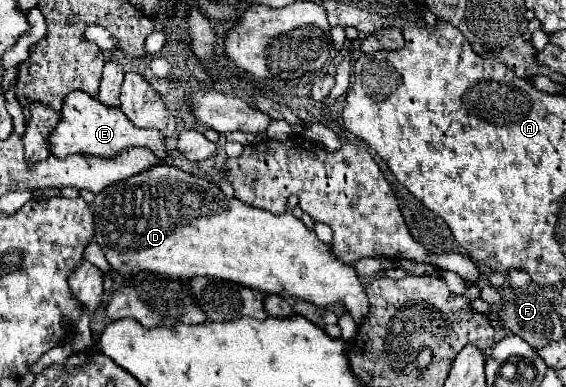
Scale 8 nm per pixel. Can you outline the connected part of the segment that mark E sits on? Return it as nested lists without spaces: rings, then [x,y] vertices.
[[[75,90],[65,98],[61,120],[55,132],[49,136],[49,142],[51,142],[53,156],[59,156],[59,158],[65,158],[69,154],[91,154],[91,156],[113,158],[121,150],[131,148],[131,146],[145,146],[159,160],[167,156],[165,136],[159,130],[139,130],[127,120],[127,116],[119,108],[109,108],[101,104],[97,98],[91,98],[89,94],[81,90]]]

